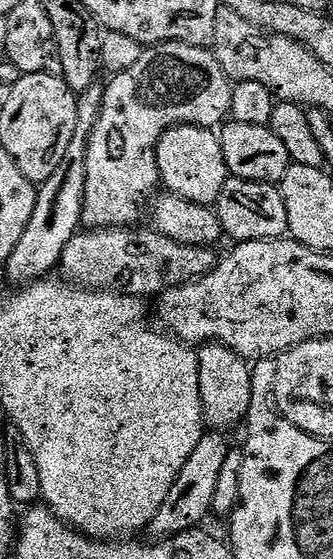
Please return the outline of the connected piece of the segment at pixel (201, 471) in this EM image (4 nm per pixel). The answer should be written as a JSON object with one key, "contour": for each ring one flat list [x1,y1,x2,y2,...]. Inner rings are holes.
{"contour":[[217,430,210,431,201,437,199,446,191,454,186,462,185,468,181,471,173,488,169,491,169,497,165,500,155,518,149,523,148,531,154,532,154,537,168,538,178,536,181,532,192,532,200,529,201,524,209,516,209,511,217,504,217,487,223,466,231,454,229,444,224,440,222,433]]}

